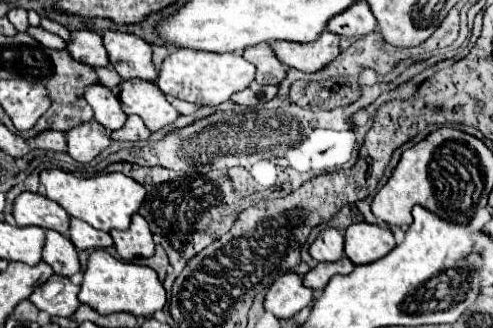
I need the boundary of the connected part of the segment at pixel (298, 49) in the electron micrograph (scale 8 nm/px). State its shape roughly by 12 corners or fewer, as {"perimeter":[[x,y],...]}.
{"perimeter":[[338,34],[272,42],[274,54],[302,72],[316,72],[340,54]]}

